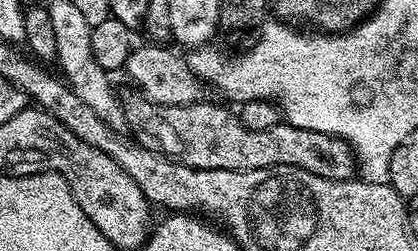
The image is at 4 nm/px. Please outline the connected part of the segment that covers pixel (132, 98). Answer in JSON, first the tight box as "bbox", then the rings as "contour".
{"bbox":[121,91,357,181],"contour":[[[138,91],[123,93],[121,100],[125,119],[131,128],[130,136],[154,153],[160,153],[170,161],[181,163],[185,167],[194,169],[220,169],[221,171],[253,171],[254,169],[268,169],[274,165],[297,167],[309,171],[313,175],[321,175],[325,179],[334,181],[349,181],[356,176],[357,162],[355,150],[346,141],[333,135],[325,135],[321,131],[309,131],[305,127],[293,127],[280,123],[268,130],[250,130],[243,125],[242,120],[235,113],[226,109],[228,106],[210,105],[207,99],[200,99],[194,105],[158,105]]]}

